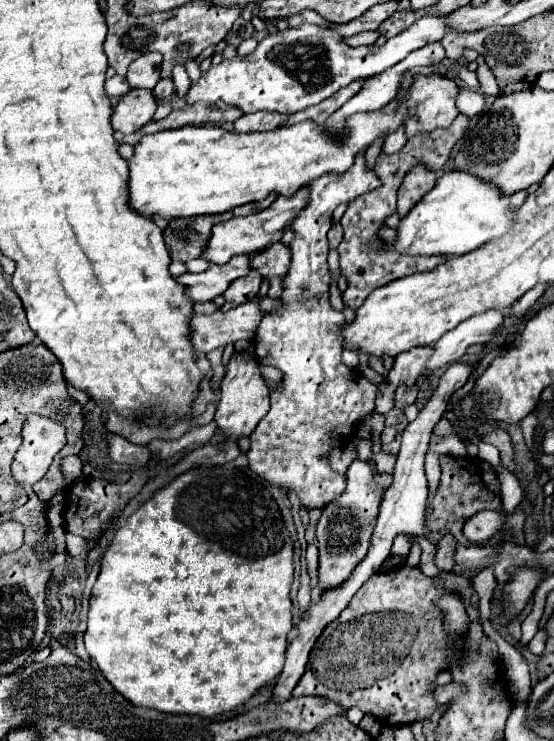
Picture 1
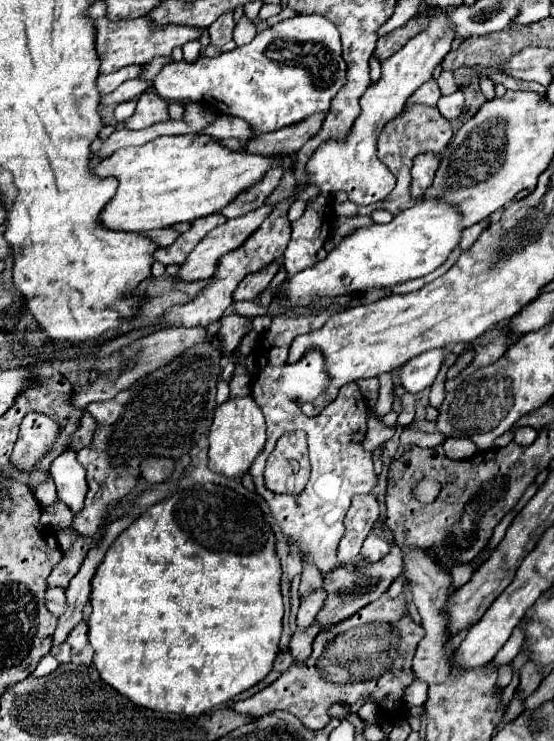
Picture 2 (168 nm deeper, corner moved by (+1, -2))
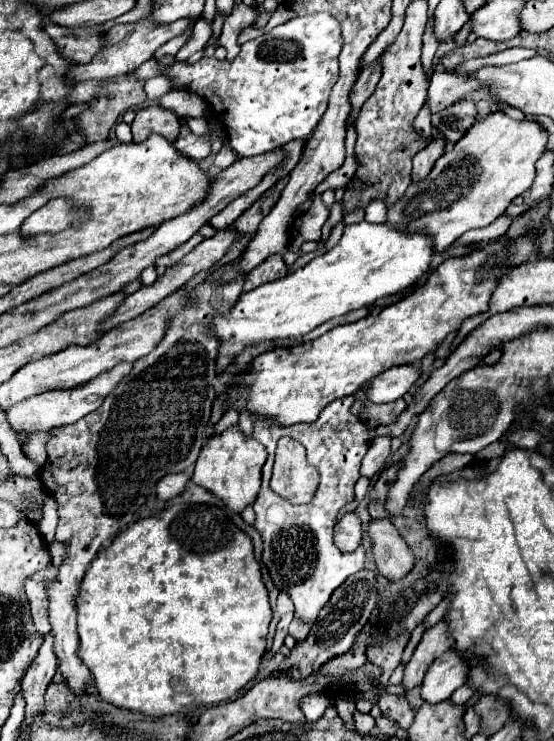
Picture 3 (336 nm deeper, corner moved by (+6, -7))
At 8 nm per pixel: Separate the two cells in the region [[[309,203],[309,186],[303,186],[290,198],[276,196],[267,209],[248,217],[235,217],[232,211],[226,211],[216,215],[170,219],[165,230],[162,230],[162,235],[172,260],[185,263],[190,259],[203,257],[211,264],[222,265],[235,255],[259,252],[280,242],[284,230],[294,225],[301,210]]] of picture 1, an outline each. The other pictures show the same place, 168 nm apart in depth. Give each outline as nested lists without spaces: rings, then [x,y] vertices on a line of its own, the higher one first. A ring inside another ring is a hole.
[[[303,186],[292,197],[276,196],[275,201],[259,213],[248,217],[235,217],[229,221],[216,223],[212,228],[211,238],[202,257],[211,264],[222,265],[227,263],[235,255],[244,255],[251,252],[259,252],[270,247],[275,242],[280,242],[286,228],[294,225],[301,210],[310,203],[309,186]]]
[[[232,211],[216,215],[197,215],[194,218],[173,218],[162,230],[164,242],[172,260],[183,262],[202,257],[216,223],[233,218]]]

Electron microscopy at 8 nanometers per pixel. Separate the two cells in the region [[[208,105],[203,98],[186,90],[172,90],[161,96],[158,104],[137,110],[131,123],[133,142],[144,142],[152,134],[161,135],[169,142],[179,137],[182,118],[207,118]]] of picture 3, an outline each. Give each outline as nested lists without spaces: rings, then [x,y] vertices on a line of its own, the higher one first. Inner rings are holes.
[[[172,90],[167,92],[165,96],[161,96],[158,103],[162,108],[177,113],[180,119],[186,117],[191,118],[207,118],[205,111],[208,105],[203,98],[197,97],[197,94],[189,93],[186,90]]]
[[[151,104],[147,108],[137,110],[136,116],[131,123],[133,142],[144,142],[152,134],[161,135],[169,142],[174,142],[179,137],[182,120],[177,113],[162,108],[161,105]]]

